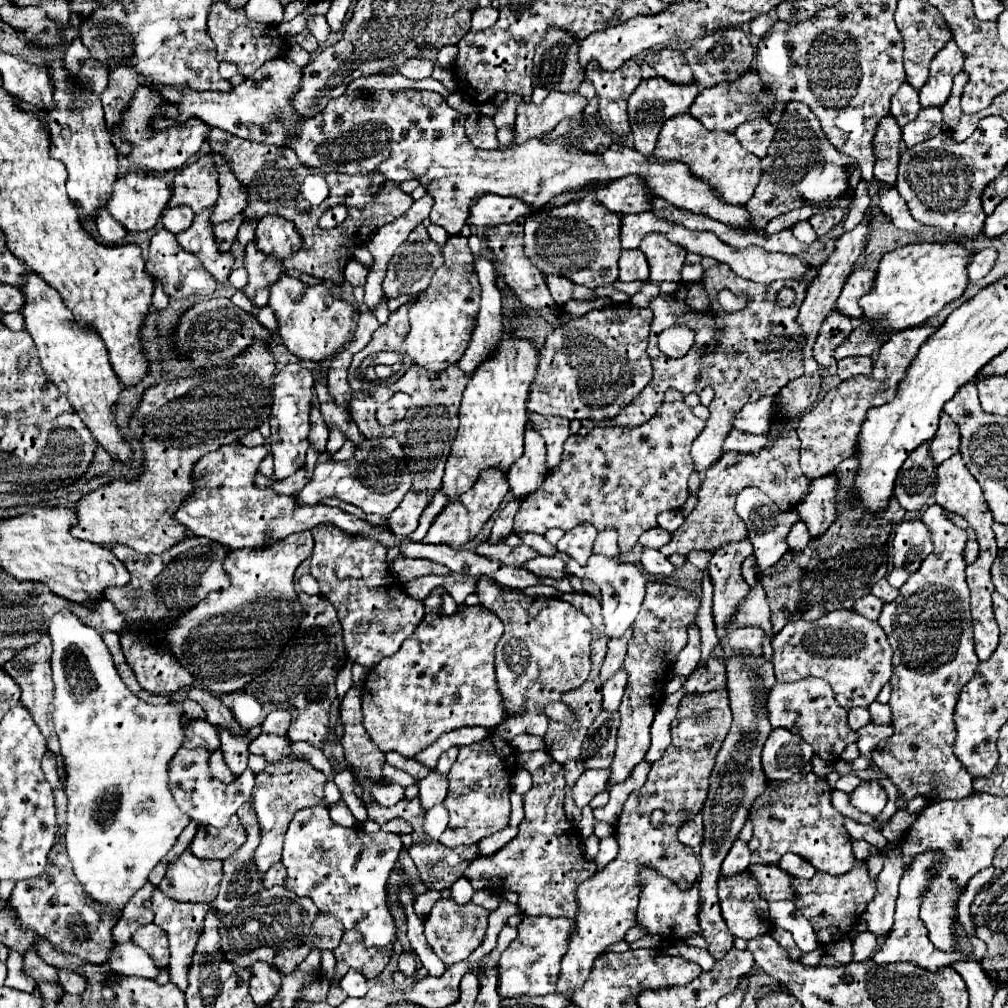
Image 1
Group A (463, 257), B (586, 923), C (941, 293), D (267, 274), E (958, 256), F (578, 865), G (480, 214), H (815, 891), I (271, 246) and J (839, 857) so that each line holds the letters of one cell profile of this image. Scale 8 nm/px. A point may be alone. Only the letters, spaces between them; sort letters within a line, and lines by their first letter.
A
B
C E
D
F
G
H
I
J

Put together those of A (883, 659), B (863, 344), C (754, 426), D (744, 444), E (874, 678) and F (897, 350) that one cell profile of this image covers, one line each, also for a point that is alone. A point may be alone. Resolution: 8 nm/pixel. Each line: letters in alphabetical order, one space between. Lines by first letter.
A E
B
C
D
F

